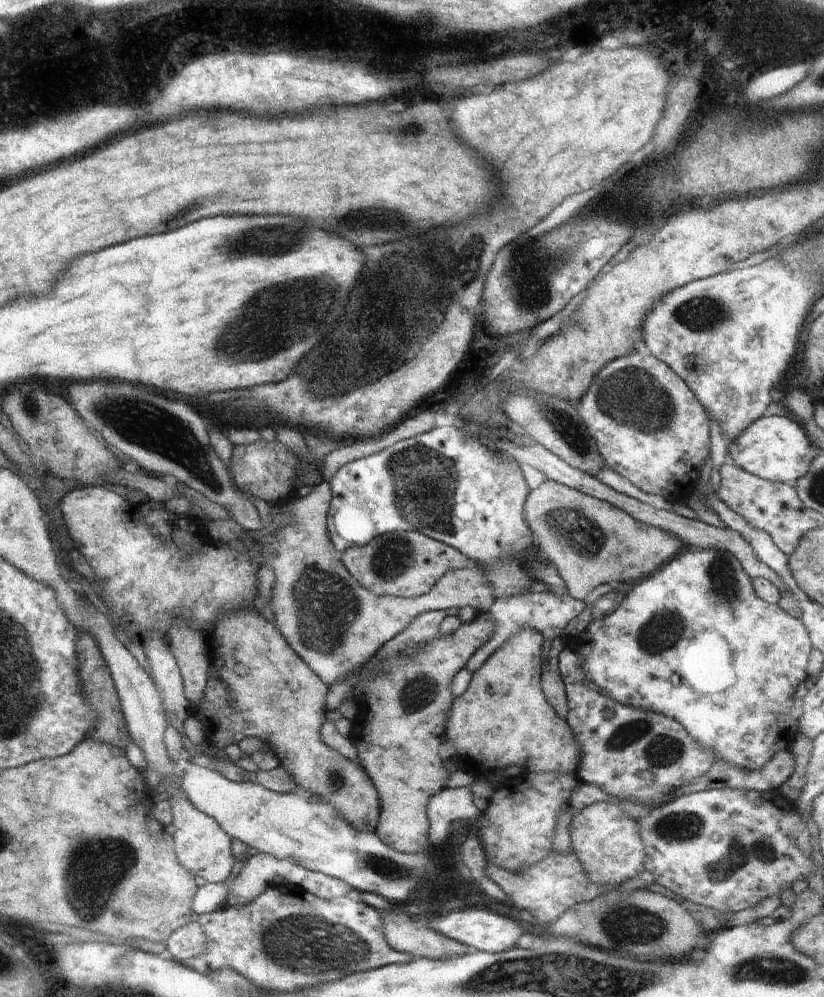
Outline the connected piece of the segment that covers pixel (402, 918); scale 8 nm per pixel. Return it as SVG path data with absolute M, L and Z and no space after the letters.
M390 912L383 916L388 944L401 953L427 959L459 957L472 948L441 935L431 929L424 917L413 918L404 912Z

